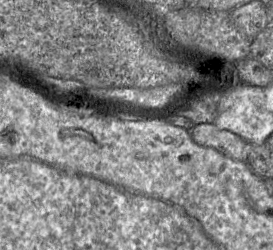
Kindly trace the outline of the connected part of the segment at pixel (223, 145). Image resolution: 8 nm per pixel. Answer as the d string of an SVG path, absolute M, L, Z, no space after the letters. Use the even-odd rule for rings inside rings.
M205 123L194 125L190 130L190 135L200 146L214 148L229 158L247 162L249 144L231 131L219 129L213 123Z

